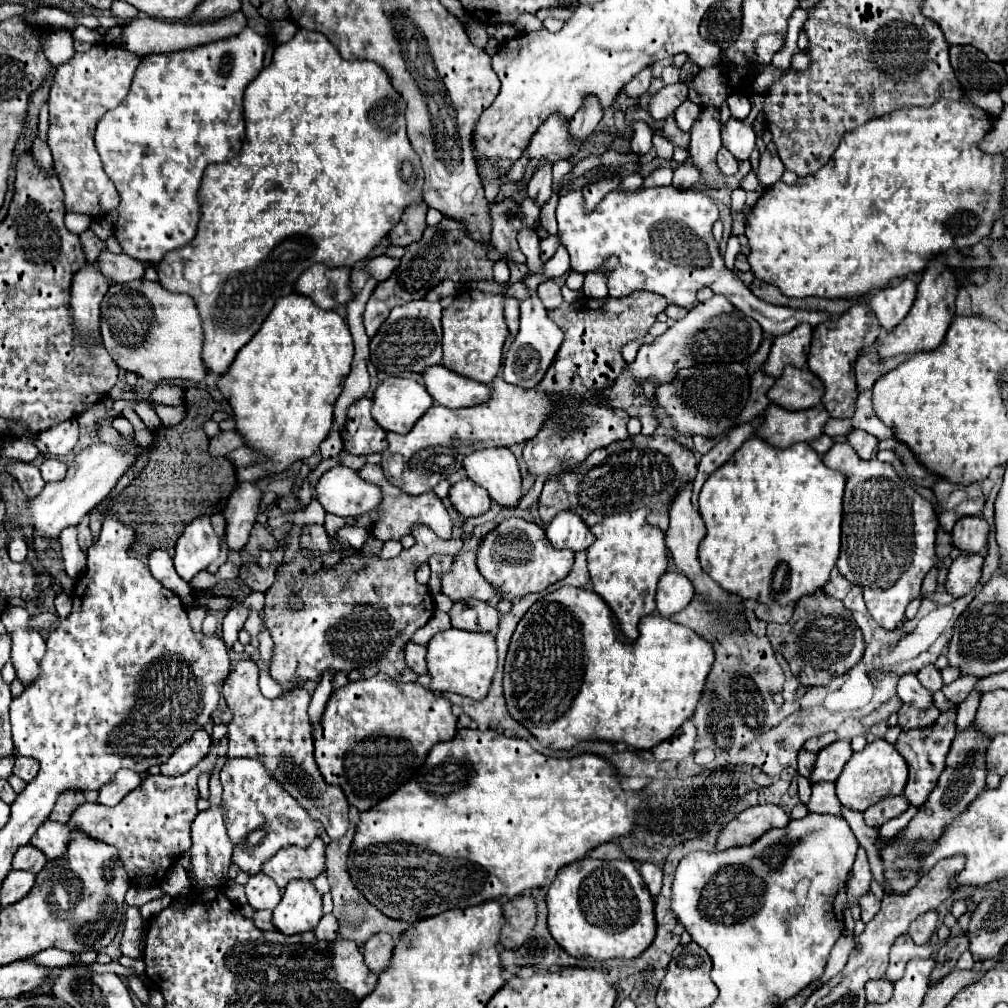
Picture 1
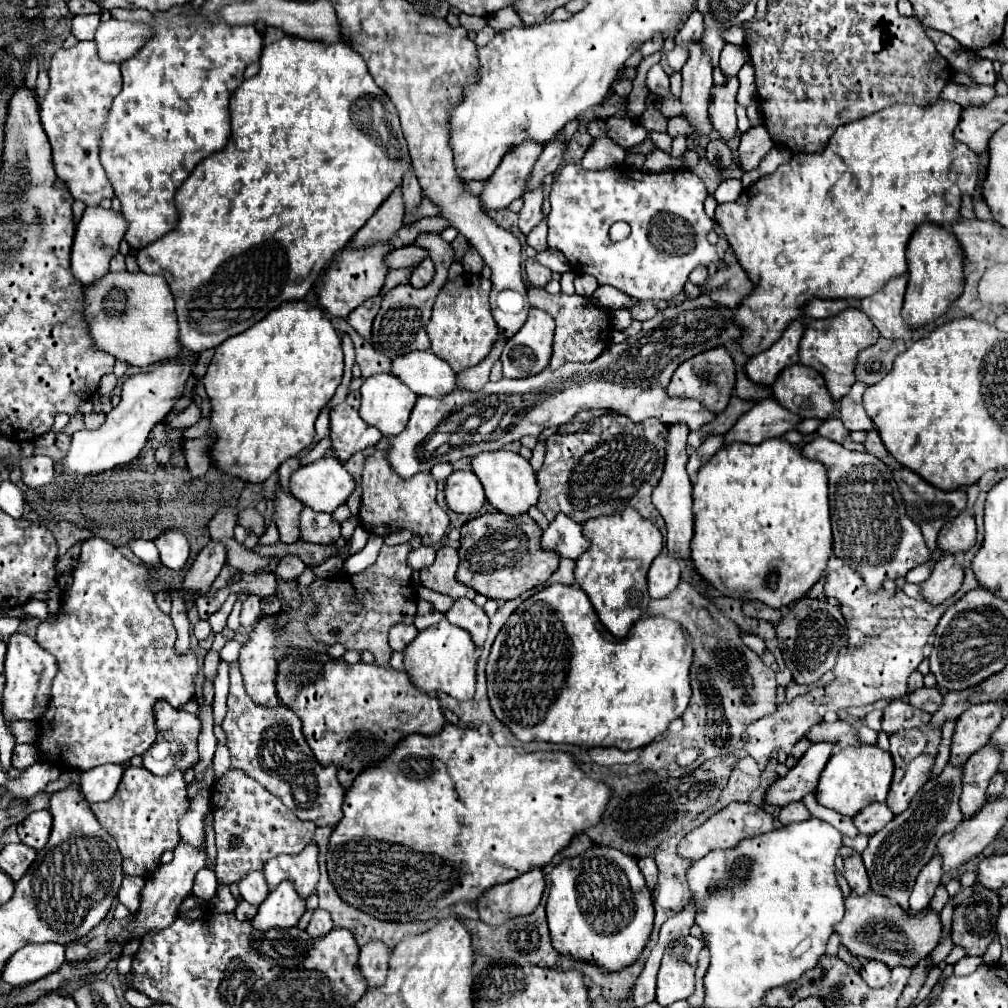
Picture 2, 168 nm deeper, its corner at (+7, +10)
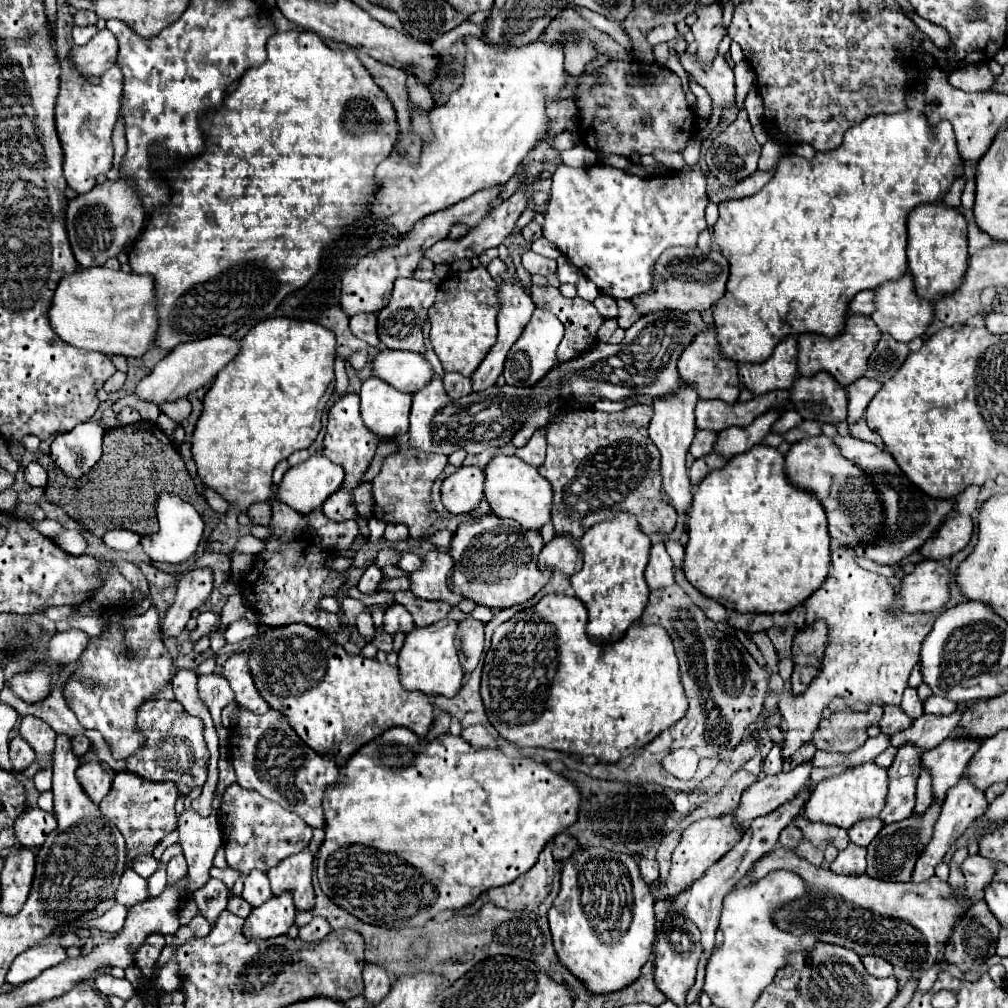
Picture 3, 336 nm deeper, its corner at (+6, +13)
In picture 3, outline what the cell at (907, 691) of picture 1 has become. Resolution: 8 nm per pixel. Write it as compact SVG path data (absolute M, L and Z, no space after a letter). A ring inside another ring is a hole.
M932 695L924 703L924 713L934 713L934 715L952 715L956 709L958 709L958 705L954 701L948 701L948 699L936 697L936 695Z

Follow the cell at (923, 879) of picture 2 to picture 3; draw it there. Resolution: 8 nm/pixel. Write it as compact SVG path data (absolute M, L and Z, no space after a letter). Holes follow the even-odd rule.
M962 777L960 783L958 783L952 791L948 791L948 797L946 797L946 801L944 801L944 805L942 805L940 817L938 817L938 821L936 821L936 825L934 825L932 841L924 847L924 851L920 853L920 857L918 857L918 861L916 861L916 869L912 871L912 881L926 881L926 879L930 879L930 877L934 875L934 867L944 859L948 847L968 829L968 825L970 825L974 819L982 817L982 815L986 813L986 809L988 809L988 801L986 801L984 793L982 793L980 789L976 789L976 787L968 781L968 777Z

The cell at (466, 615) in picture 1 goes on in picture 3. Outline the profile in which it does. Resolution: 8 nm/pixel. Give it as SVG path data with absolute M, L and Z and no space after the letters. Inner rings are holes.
M468 615L464 621L460 621L458 633L460 633L460 649L464 655L462 671L472 673L480 661L482 647L484 647L484 623L480 623Z

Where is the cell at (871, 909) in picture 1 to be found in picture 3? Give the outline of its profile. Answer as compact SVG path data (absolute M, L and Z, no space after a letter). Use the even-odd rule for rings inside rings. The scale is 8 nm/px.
M848 845L838 857L830 863L830 869L836 873L864 873L866 871L866 849L858 845Z

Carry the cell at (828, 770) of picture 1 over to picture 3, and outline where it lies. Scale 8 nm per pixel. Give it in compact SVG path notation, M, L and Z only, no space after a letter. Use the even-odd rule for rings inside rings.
M800 765L790 773L778 773L778 775L768 775L762 781L758 779L754 785L750 785L744 791L744 797L740 801L740 807L734 813L736 825L750 823L752 819L760 815L768 815L776 811L780 805L790 801L792 797L800 795L808 783L812 765Z

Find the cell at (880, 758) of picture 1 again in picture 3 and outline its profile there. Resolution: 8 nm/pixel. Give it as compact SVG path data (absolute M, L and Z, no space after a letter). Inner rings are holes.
M862 763L858 767L852 767L844 771L840 777L832 777L824 783L820 783L814 791L810 801L804 807L804 817L814 823L826 823L836 825L842 829L850 829L854 823L862 819L878 817L888 793L888 775L886 769L878 767L876 763Z

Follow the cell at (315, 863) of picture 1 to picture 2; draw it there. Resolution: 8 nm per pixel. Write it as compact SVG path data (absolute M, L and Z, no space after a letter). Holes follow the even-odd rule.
M311 842L299 854L279 854L271 858L263 868L269 890L275 890L283 880L289 880L295 884L297 892L303 898L313 894L319 882L317 856L319 856L319 848L315 842Z

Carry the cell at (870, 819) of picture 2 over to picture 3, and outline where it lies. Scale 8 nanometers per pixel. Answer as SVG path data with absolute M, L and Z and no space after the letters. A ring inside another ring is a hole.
M872 819L872 821L858 821L850 831L848 831L848 837L854 845L860 845L860 847L866 847L882 829L882 821L880 819Z

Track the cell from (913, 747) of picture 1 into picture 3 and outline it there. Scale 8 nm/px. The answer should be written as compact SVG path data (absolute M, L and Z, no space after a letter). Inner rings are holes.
M904 745L888 769L888 795L880 813L884 825L908 819L916 803L916 781L920 775L920 749Z

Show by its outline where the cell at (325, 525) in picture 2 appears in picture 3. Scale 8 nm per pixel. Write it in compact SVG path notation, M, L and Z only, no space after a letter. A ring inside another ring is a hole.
M338 489L332 497L328 497L328 501L324 501L322 511L332 521L354 519L358 523L361 533L365 537L369 537L368 521L356 513L356 505L354 505L354 499L352 499L352 489Z

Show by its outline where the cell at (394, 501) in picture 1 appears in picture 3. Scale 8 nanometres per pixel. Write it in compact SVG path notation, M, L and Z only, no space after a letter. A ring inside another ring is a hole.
M414 449L390 455L374 479L374 515L386 523L404 523L408 525L412 539L422 539L424 531L434 523L434 515L430 511L430 487L444 471L446 463L446 455Z

